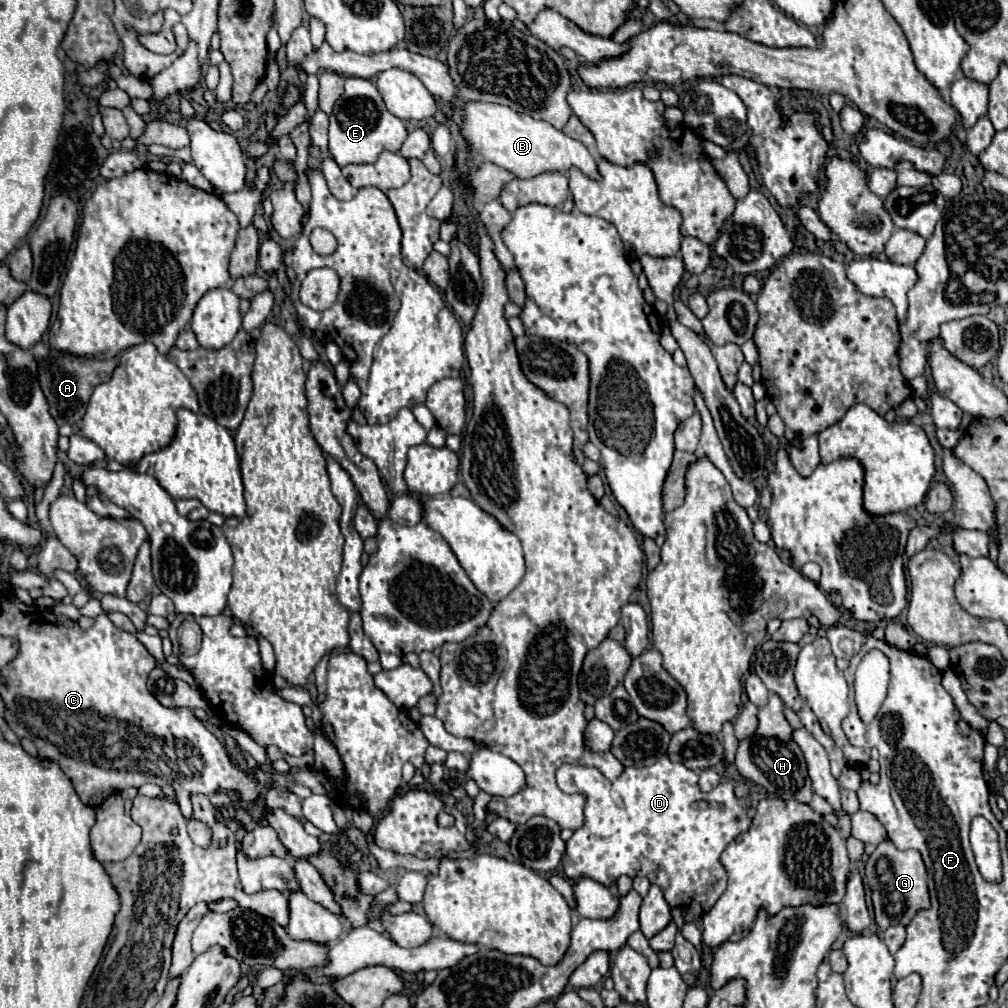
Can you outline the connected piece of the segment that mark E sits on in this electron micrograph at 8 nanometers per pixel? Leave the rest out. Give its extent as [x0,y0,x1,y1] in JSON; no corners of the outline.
[329,78,407,168]

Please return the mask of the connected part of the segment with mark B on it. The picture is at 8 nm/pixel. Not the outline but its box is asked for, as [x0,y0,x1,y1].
[461,102,599,180]

